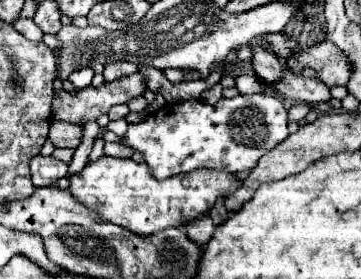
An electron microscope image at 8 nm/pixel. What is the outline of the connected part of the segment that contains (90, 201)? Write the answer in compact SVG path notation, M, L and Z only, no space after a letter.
M102 156L100 160L86 164L86 168L70 176L70 194L86 208L94 208L102 220L110 220L138 236L150 236L164 228L178 228L190 220L206 216L218 198L228 198L240 188L240 180L230 172L194 170L166 180L156 180L146 162L120 160Z

